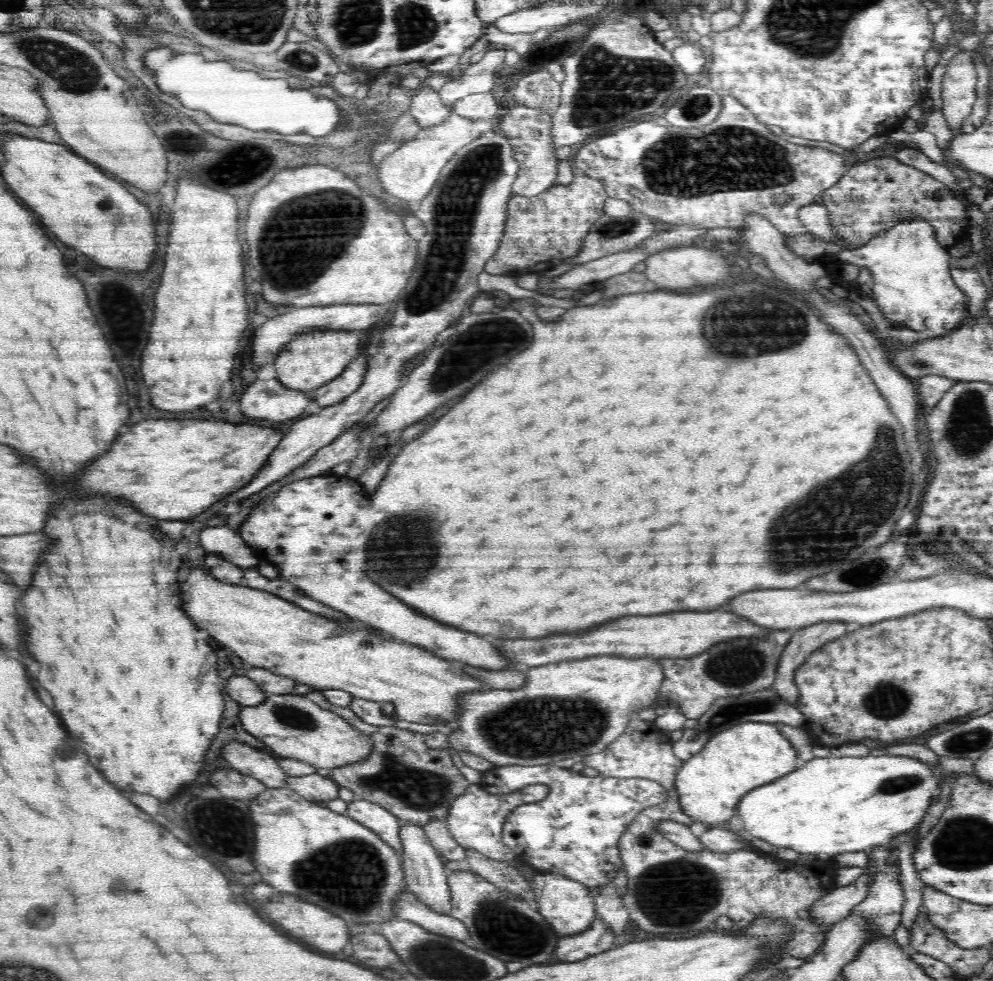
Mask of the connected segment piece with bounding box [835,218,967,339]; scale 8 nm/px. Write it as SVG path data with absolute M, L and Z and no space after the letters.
M904 218L892 228L877 233L860 248L841 250L835 254L835 259L858 267L867 268L871 272L873 282L873 300L881 309L883 316L895 324L926 335L928 339L946 336L949 332L959 328L964 323L962 318L967 314L966 295L954 284L949 266L950 253L947 248L940 246L936 240L933 228L921 218Z

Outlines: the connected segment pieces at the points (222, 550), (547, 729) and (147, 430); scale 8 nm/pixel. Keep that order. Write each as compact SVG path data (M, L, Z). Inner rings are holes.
M226 524L205 527L199 534L202 547L241 568L256 567L260 559L240 534Z
M594 656L588 660L568 660L532 668L524 688L474 690L458 698L457 731L448 735L449 744L458 753L471 752L492 762L494 767L508 765L542 766L564 758L574 761L582 756L603 752L618 739L632 718L649 707L664 679L659 659L654 657Z
M194 418L194 420L142 420L138 422L136 426L130 428L130 432L126 434L120 434L114 442L114 446L110 448L108 454L104 454L102 458L98 458L92 466L88 466L88 470L84 470L82 474L82 482L80 482L80 492L88 492L88 494L110 494L110 496L118 496L118 498L124 498L124 500L130 500L132 506L136 506L136 510L148 514L148 516L154 516L154 518L160 518L160 520L192 520L194 516L198 516L202 510L210 508L212 504L224 500L228 494L244 488L254 476L256 472L268 462L268 456L272 454L272 450L275 450L278 446L278 442L284 438L284 432L280 430L274 430L274 428L266 428L266 426L256 426L256 424L230 424L230 422L222 422L222 420L202 420L202 418Z

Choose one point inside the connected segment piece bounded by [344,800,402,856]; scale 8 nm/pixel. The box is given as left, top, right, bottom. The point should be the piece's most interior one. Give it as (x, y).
(387, 826)

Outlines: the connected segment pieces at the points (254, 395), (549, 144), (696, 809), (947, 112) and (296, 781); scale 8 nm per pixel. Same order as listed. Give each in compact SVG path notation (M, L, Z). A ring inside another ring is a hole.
M277 378L257 380L248 385L240 398L240 410L252 420L280 422L298 417L313 400L311 391L284 387Z
M514 106L508 113L500 116L495 122L495 129L502 134L512 145L513 158L520 166L515 182L512 187L514 196L536 197L554 184L557 177L556 150L551 129L553 115L548 111Z
M742 722L712 736L704 749L683 761L675 787L686 816L704 826L722 826L734 814L744 795L796 769L797 749L774 723Z
M960 51L949 60L941 82L941 111L950 130L962 128L962 122L972 112L976 102L976 78L970 53Z
M318 773L306 776L287 776L286 784L289 789L297 792L306 800L310 801L329 801L338 798L340 785L328 776L323 777Z

